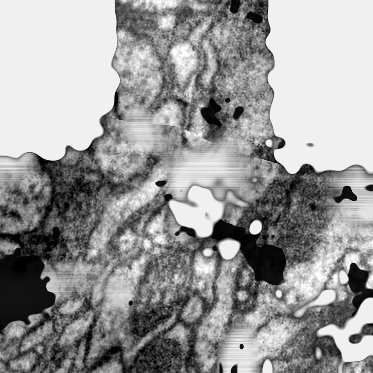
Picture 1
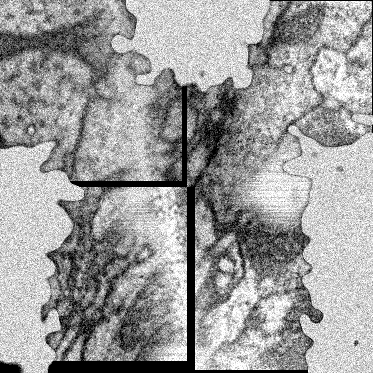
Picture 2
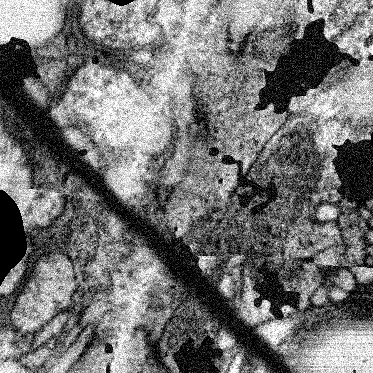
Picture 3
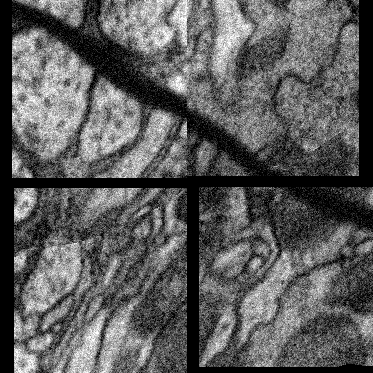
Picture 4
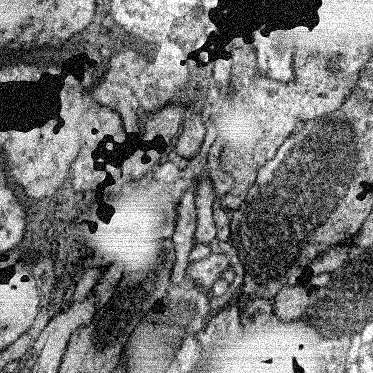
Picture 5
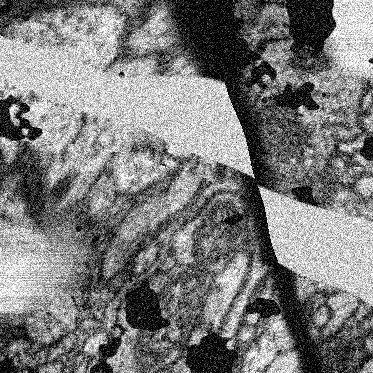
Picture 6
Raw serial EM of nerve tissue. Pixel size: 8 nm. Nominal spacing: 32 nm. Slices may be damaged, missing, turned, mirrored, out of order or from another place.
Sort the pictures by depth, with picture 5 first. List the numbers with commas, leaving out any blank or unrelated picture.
5, 4, 2, 3, 6, 1

